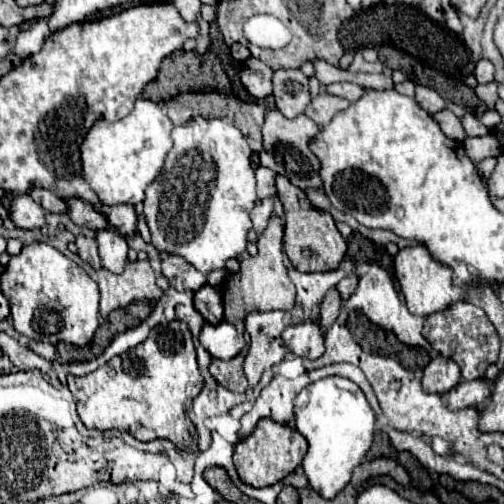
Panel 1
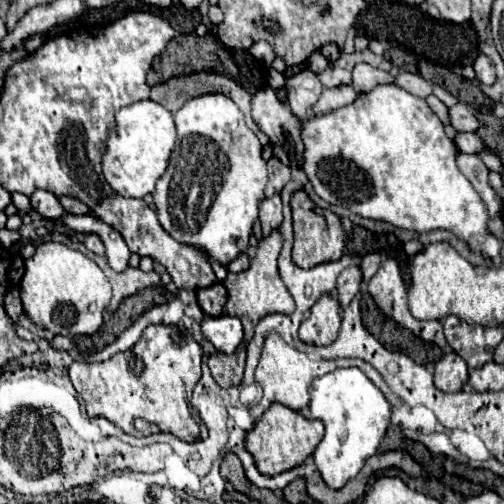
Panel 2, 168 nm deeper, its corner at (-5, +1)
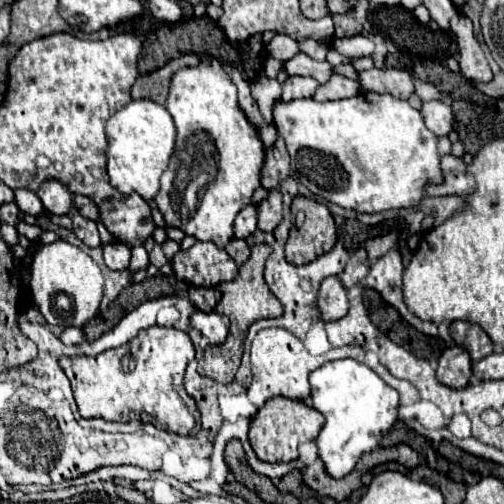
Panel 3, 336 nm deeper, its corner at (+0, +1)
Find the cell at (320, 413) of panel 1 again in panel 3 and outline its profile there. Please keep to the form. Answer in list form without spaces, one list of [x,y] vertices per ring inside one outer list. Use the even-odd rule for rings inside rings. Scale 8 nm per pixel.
[[[355,359],[331,361],[315,369],[309,383],[313,409],[325,417],[325,425],[317,435],[319,459],[323,461],[327,475],[333,479],[343,479],[347,473],[351,473],[363,453],[379,447],[381,437],[393,427],[397,419],[399,395],[395,389],[385,385],[375,371]]]

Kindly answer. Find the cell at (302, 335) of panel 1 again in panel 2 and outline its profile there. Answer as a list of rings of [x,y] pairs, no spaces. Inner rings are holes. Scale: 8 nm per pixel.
[[[322,295],[310,309],[310,317],[300,325],[300,339],[312,345],[330,345],[340,331],[342,307],[332,295]]]

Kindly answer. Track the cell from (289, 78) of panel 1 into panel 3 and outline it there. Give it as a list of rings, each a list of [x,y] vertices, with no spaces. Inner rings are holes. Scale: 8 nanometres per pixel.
[[[289,77],[283,83],[283,101],[295,101],[295,99],[309,99],[313,97],[319,83],[311,77]]]

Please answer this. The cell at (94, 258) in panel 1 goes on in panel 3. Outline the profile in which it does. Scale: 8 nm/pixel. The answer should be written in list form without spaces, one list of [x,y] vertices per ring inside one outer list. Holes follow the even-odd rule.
[[[71,211],[71,219],[73,219],[73,233],[89,247],[99,247],[101,245],[101,239],[99,239],[99,231],[97,231],[97,225],[95,221],[91,219],[85,219],[81,217],[77,211]]]

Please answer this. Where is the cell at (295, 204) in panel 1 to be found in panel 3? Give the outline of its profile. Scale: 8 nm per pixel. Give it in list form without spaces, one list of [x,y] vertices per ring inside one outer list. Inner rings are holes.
[[[297,195],[291,203],[291,235],[287,239],[287,263],[305,265],[329,253],[337,241],[337,227],[329,209]]]

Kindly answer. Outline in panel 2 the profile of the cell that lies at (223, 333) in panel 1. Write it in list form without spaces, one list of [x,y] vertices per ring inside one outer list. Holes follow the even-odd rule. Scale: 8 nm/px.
[[[206,315],[202,321],[202,333],[222,353],[234,353],[234,349],[240,345],[244,337],[240,319],[230,315],[220,315],[220,317]]]

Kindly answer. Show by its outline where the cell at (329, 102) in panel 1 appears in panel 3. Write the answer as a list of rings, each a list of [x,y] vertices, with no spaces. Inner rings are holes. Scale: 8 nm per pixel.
[[[331,75],[331,79],[323,85],[319,85],[319,89],[315,91],[313,99],[315,101],[335,101],[335,99],[345,99],[345,97],[353,97],[361,91],[361,85],[353,79],[347,79],[343,75]]]

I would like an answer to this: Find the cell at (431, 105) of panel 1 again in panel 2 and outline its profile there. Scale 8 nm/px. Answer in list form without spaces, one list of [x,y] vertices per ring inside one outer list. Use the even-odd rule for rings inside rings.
[[[402,71],[394,77],[394,85],[406,89],[408,93],[416,95],[416,97],[428,97],[432,93],[432,83],[428,83],[426,79],[422,79],[420,75],[416,73],[408,73],[408,71]]]

